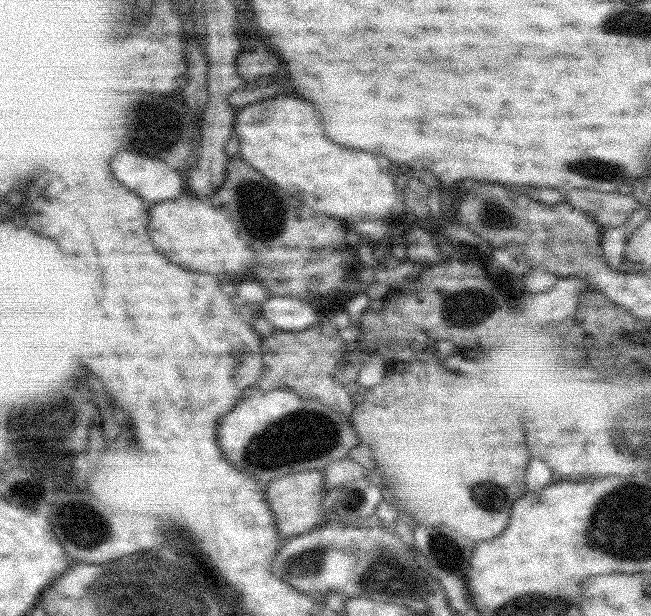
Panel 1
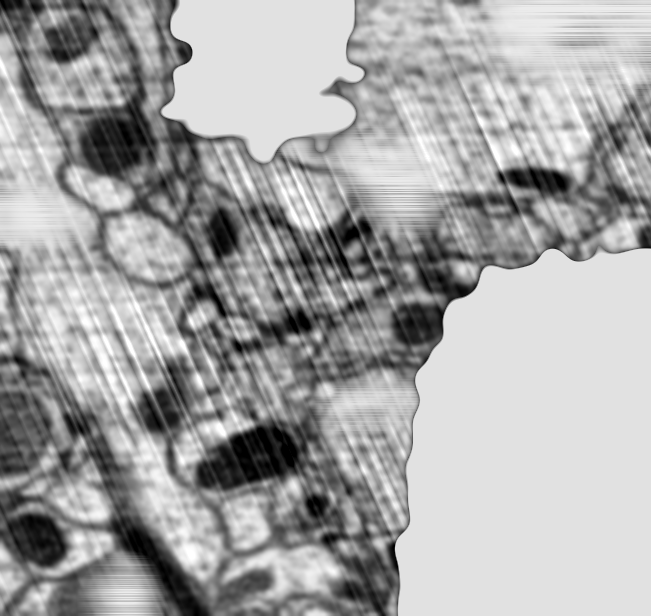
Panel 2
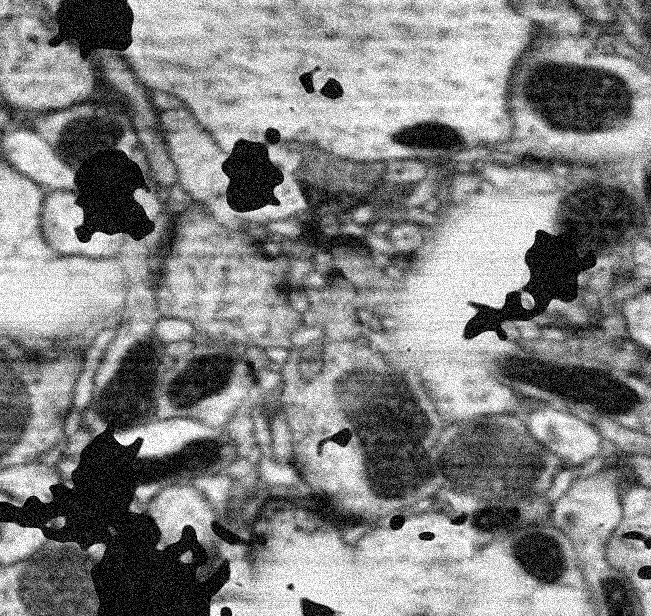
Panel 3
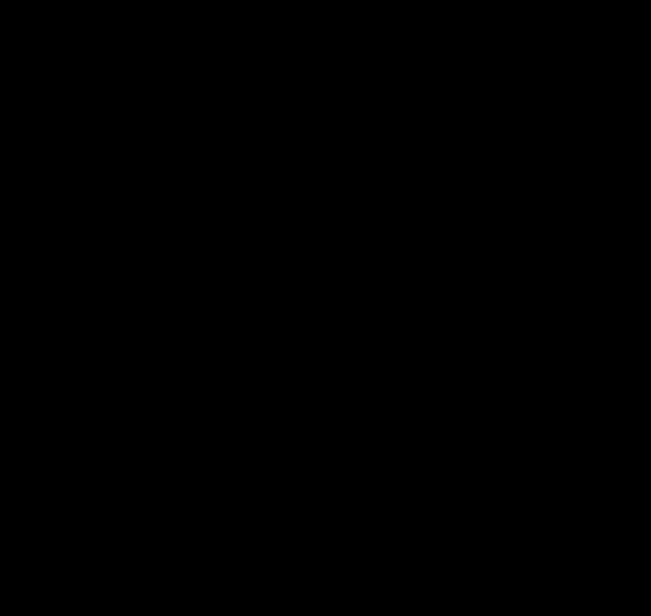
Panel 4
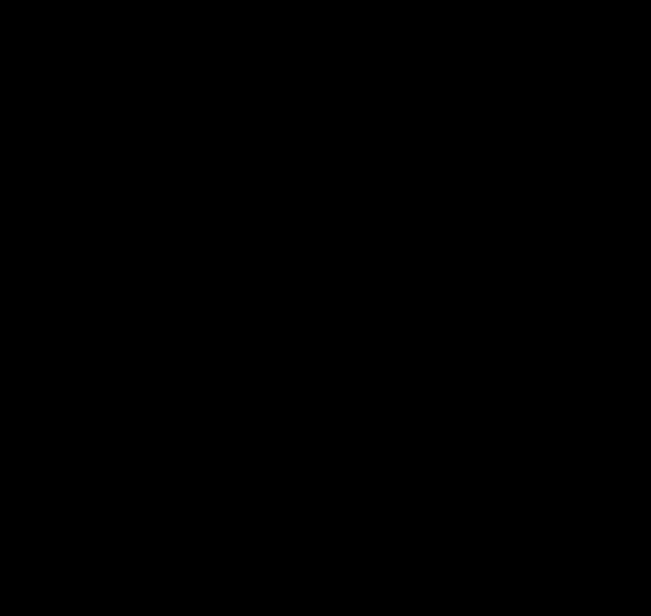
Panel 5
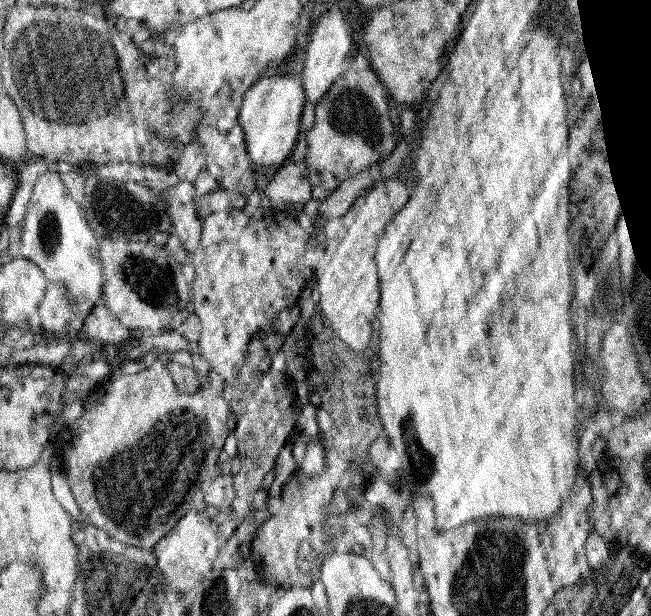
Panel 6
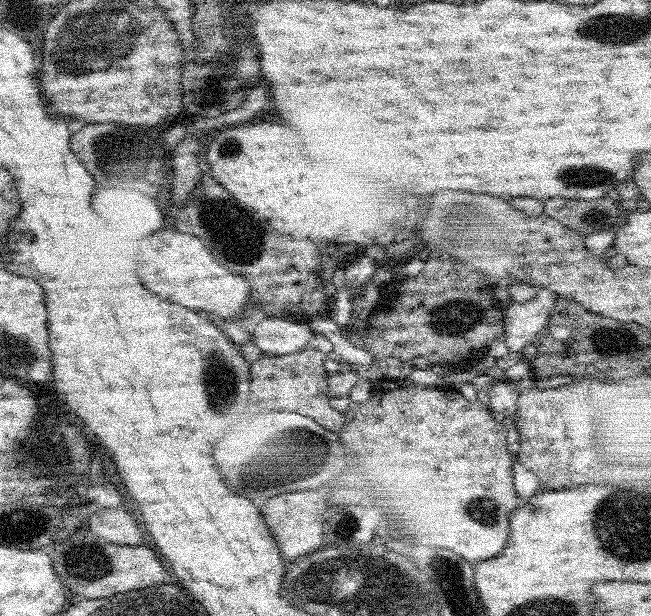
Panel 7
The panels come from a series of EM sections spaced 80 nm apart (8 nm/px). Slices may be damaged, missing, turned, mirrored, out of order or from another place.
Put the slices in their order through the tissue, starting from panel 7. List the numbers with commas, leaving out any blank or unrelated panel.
7, 1, 2, 3, 6

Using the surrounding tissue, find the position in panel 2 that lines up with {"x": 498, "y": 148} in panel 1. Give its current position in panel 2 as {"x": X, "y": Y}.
{"x": 459, "y": 162}

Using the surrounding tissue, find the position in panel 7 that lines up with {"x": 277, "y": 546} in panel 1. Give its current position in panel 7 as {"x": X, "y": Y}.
{"x": 270, "y": 569}

